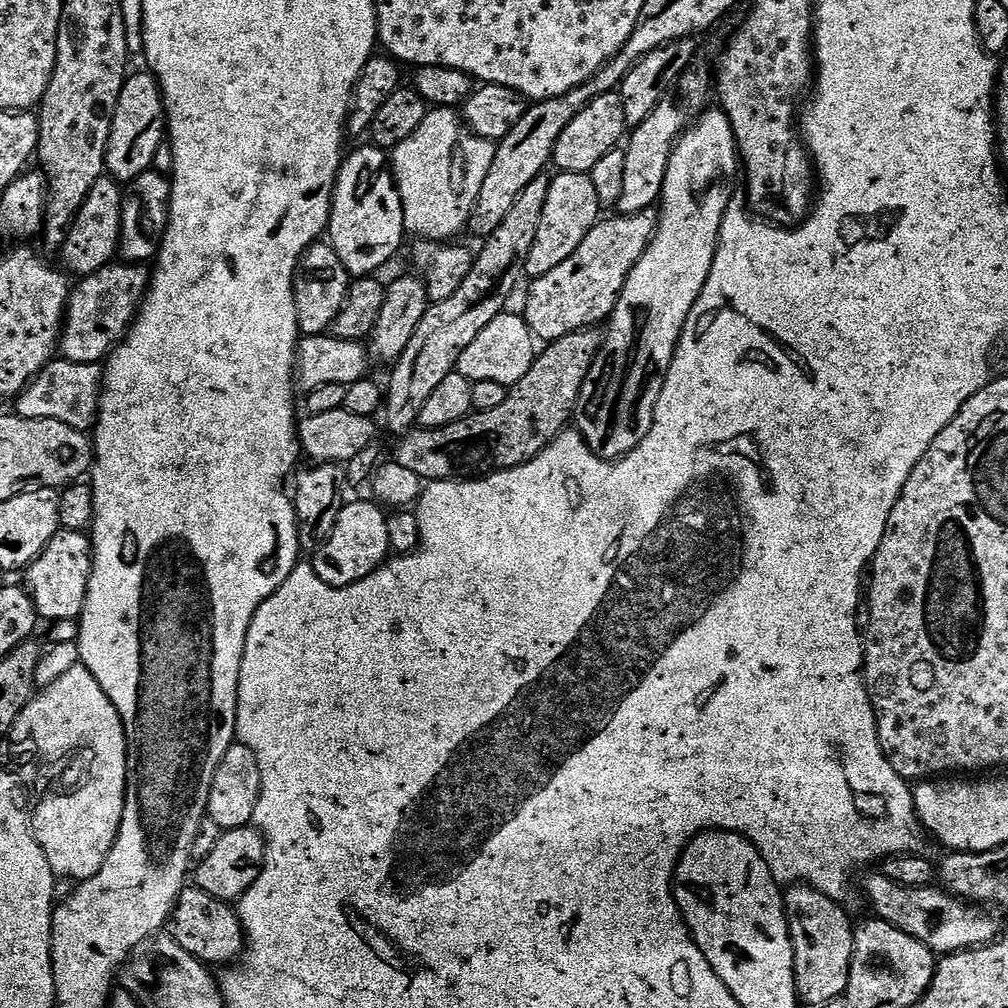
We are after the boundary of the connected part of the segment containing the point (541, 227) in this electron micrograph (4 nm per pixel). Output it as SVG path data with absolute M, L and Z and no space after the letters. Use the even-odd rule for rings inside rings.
M560 172L551 177L546 194L546 206L542 206L542 222L538 222L538 238L534 246L530 246L530 254L526 258L522 272L529 278L542 274L550 274L554 266L566 262L578 246L582 246L582 238L601 219L602 209L598 202L598 193L594 190L594 182L589 173L570 174Z

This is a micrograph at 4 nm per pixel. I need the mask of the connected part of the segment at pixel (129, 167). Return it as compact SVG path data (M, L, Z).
M147 70L133 71L122 86L122 94L118 94L118 106L110 126L110 142L104 163L107 175L118 182L127 182L138 178L138 174L149 171L154 162L154 154L158 154L158 146L166 142L166 121L164 119L164 95L160 93L160 84L156 77Z

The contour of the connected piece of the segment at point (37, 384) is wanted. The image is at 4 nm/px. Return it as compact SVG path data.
M54 358L38 373L31 384L15 397L15 415L22 418L50 418L74 426L74 430L87 433L95 425L96 413L100 407L102 368L100 364L70 362Z

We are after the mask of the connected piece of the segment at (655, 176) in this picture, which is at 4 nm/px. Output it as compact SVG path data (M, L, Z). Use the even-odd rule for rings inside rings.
M690 66L685 72L681 72L680 78L676 81L672 91L664 95L658 102L658 106L654 106L654 114L650 114L650 118L646 118L646 122L642 122L637 128L631 129L630 135L623 145L626 154L626 166L624 167L622 198L618 198L615 207L617 213L626 216L638 214L638 210L646 210L659 201L660 191L666 178L666 166L670 162L670 154L676 147L676 141L680 139L685 130L691 128L700 119L701 114L709 107L710 101L708 99L711 96L713 99L714 96L713 73L707 72L704 68L696 67Z

